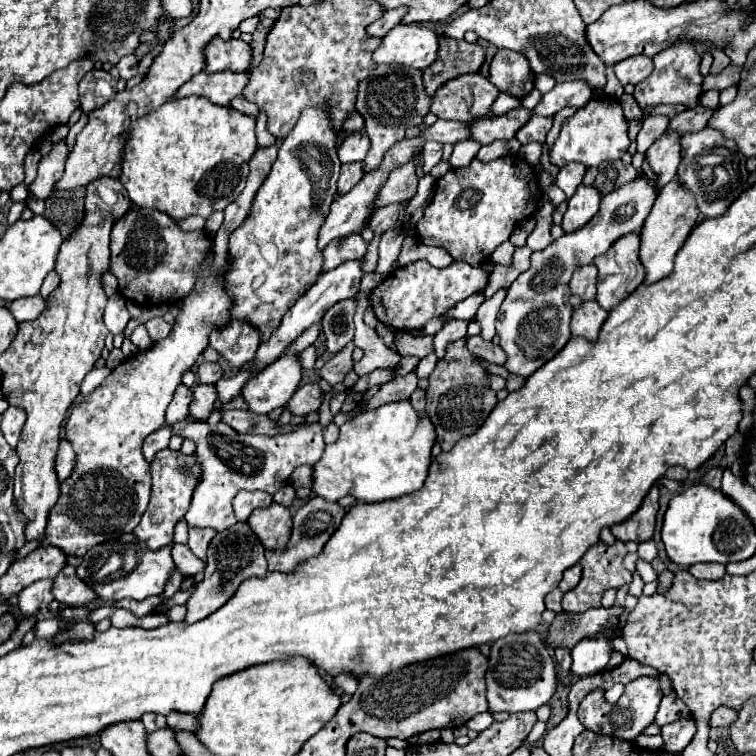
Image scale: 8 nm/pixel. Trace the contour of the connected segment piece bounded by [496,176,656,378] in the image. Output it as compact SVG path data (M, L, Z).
M644 176L622 184L614 192L602 198L598 214L580 230L564 234L554 240L548 248L532 254L532 266L516 278L508 288L508 298L502 302L496 330L500 336L500 346L508 354L506 368L512 374L528 378L550 358L554 358L570 340L570 290L568 282L572 270L580 264L592 264L594 256L600 256L612 246L612 242L628 232L638 232L648 218L656 200L656 190Z

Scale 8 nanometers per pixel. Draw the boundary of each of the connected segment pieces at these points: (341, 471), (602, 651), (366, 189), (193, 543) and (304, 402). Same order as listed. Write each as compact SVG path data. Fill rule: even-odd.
M410 400L390 402L376 410L362 412L340 426L340 438L332 446L326 446L324 458L314 464L312 492L328 502L336 502L342 496L354 496L358 502L382 502L400 498L422 488L432 462L432 446L436 442L436 430L428 414L420 414L412 408Z
M620 616L616 622L608 620L596 634L582 638L572 648L572 674L574 676L592 676L598 672L604 672L614 648L610 646L610 638L622 636L624 624L620 622Z
M368 174L368 178L362 178L352 192L332 202L324 226L318 232L318 250L324 250L336 238L344 238L360 230L364 214L368 214L368 202L372 202L372 194L384 186L386 178L386 174Z
M190 530L188 546L202 562L206 562L206 550L214 536L216 536L216 530Z
M304 384L296 390L296 394L290 398L288 406L294 416L306 416L310 412L316 412L322 404L322 390L318 384Z

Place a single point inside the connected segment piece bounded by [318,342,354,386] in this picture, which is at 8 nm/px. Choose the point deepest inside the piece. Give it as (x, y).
(334, 370)

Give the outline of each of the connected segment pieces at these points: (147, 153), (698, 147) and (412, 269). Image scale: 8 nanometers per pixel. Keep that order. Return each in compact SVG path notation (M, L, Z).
M204 96L172 98L158 110L136 118L132 122L132 136L126 142L120 180L128 196L138 208L154 208L168 214L172 220L182 220L192 214L208 218L216 210L224 210L246 186L248 162L254 156L256 144L256 118L246 116L230 106L212 104Z
M714 128L684 134L680 144L682 144L682 162L678 166L678 178L696 196L698 208L704 218L716 218L724 214L726 208L748 188L746 156L740 154L734 140L724 138L724 134Z
M420 260L394 270L372 294L370 304L376 318L396 330L422 328L428 320L446 314L456 302L482 292L488 286L490 272L484 268L474 268L466 262L452 262L446 268L434 268L432 264Z

